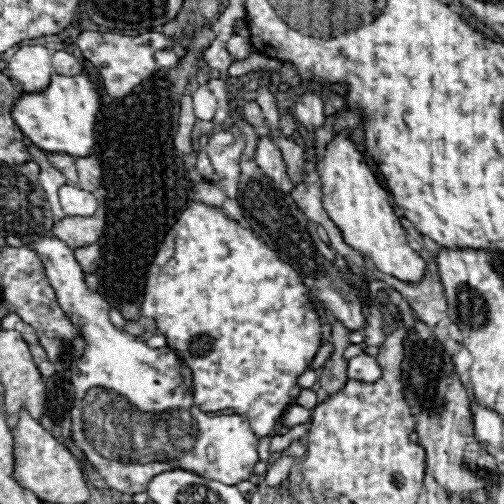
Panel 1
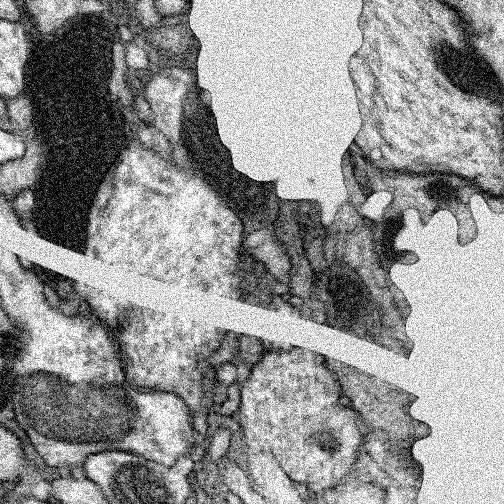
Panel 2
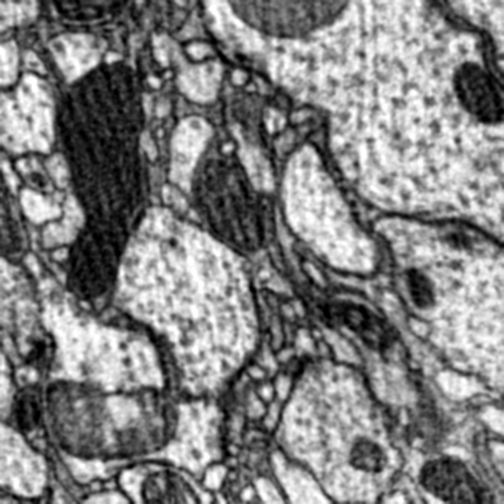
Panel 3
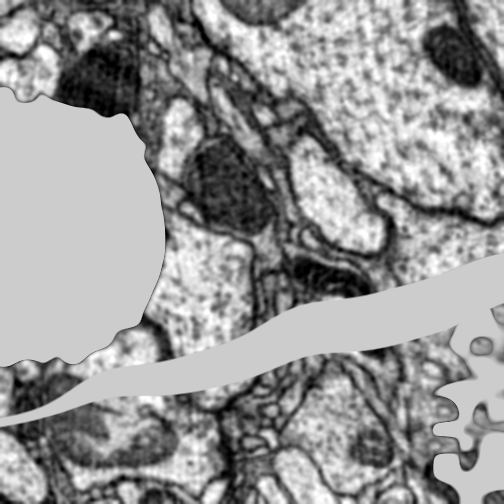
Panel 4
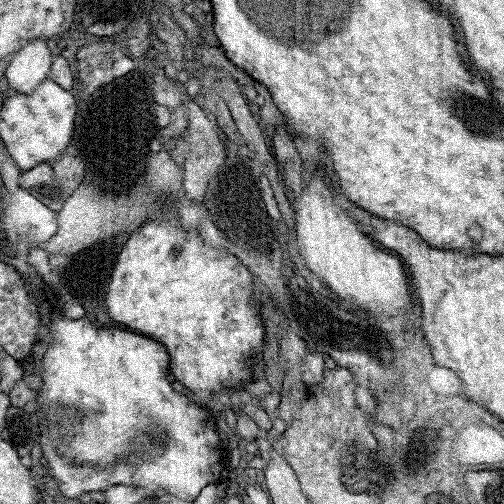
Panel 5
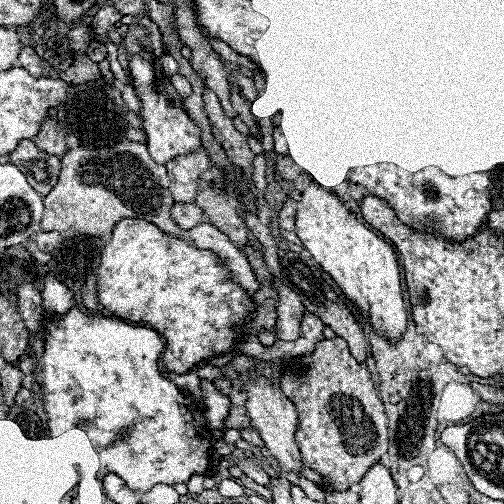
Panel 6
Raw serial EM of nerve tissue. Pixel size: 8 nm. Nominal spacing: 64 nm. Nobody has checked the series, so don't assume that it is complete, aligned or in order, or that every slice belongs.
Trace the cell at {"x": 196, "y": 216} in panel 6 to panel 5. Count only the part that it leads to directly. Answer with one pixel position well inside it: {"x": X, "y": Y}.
{"x": 191, "y": 213}

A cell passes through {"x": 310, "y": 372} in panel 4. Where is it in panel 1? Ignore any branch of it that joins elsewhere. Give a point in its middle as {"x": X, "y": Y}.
{"x": 362, "y": 368}

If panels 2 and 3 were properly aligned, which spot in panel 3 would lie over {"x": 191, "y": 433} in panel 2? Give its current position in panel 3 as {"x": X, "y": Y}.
{"x": 227, "y": 445}

